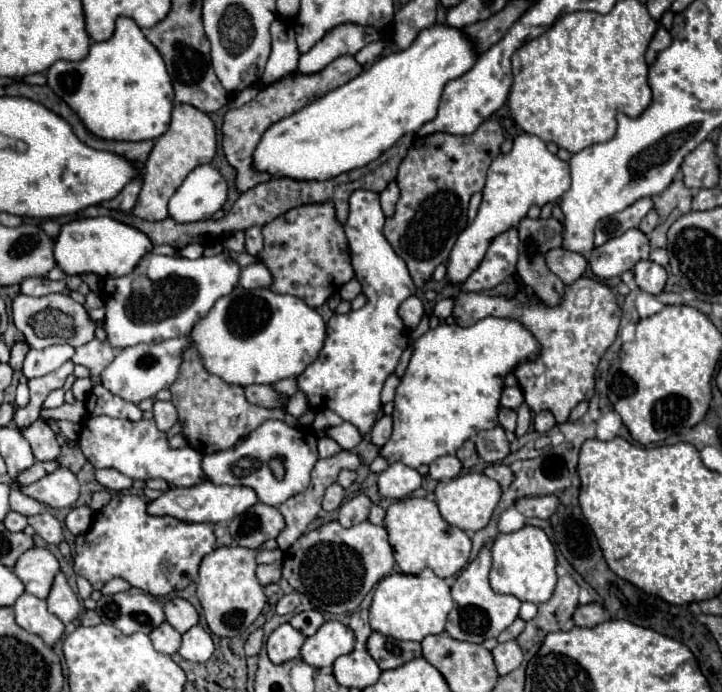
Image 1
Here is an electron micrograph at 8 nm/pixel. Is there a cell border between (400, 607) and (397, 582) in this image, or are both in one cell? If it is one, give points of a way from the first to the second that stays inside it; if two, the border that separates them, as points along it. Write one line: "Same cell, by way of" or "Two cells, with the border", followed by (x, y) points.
Same cell, by way of (399, 595)

